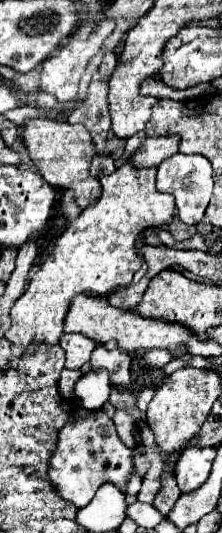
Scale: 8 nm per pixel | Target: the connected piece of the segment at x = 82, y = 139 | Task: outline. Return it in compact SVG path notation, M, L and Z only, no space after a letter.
M30 118L22 126L22 142L36 166L36 170L52 184L64 190L74 190L76 204L86 208L100 198L100 182L90 174L90 160L94 158L94 142L82 124L68 124L52 118Z

